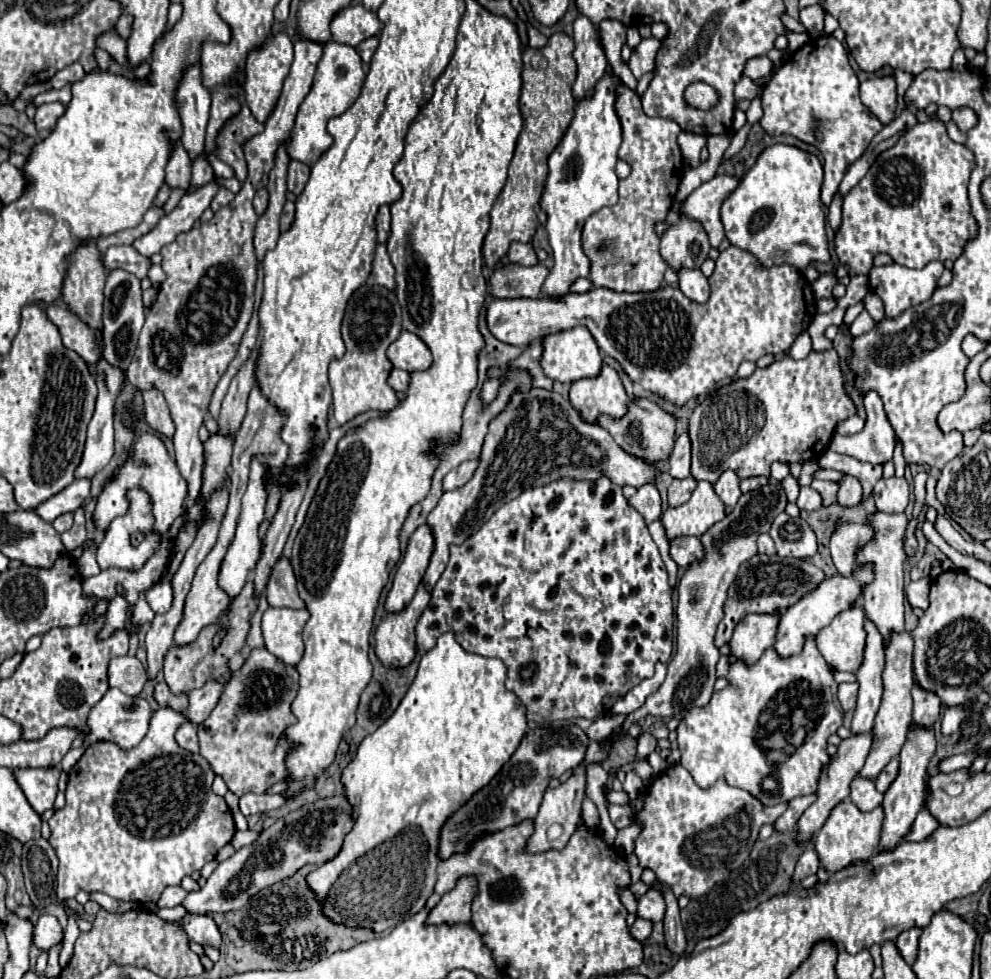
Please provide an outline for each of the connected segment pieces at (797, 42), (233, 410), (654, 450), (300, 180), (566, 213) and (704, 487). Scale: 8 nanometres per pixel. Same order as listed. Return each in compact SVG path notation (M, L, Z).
M786 29L784 35L788 37L788 47L786 47L786 53L784 53L784 59L782 59L782 61L786 61L798 47L802 47L802 45L810 39L806 33L794 33L794 31L790 31L790 29Z
M248 357L242 369L230 383L230 389L224 397L222 411L218 417L218 429L222 433L236 433L244 415L246 415L246 401L248 393L254 387L254 357Z
M630 399L628 403L628 411L622 419L610 419L610 415L598 415L598 425L602 429L606 429L614 441L630 455L638 457L638 459L646 459L646 463L650 463L650 467L654 467L656 473L658 471L658 463L666 461L670 457L670 451L674 449L674 439L676 439L676 415L668 413L666 409L662 409L660 405L652 403L650 399Z
M290 161L288 167L288 191L292 191L294 195L300 195L306 179L310 179L310 167L304 165L302 161Z
M604 75L604 79L596 85L594 95L576 103L576 115L564 139L548 157L548 179L540 199L540 207L548 215L546 231L550 235L550 245L554 251L554 267L544 283L544 291L550 297L566 295L572 281L590 275L590 259L582 249L580 237L584 221L598 209L618 203L616 161L622 143L620 121L614 113L614 89L618 83L618 77Z
M700 481L692 497L680 507L670 507L662 515L666 527L666 537L674 539L678 535L702 535L716 521L726 515L726 505L718 499L712 483Z

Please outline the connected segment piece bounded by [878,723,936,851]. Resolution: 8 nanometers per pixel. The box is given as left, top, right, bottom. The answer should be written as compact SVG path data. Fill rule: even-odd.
M918 723L910 725L910 731L906 735L906 743L900 751L900 769L894 779L894 783L888 787L884 793L884 827L882 827L882 839L880 839L880 849L892 849L902 841L902 837L910 831L918 811L924 805L924 787L926 787L926 767L928 761L932 759L936 751L936 737L932 727L918 727Z

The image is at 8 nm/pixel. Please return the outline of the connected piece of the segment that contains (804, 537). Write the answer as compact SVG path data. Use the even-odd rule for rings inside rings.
M786 513L778 515L772 523L770 537L776 543L780 557L792 555L798 559L812 557L816 553L816 535L804 519L792 519Z

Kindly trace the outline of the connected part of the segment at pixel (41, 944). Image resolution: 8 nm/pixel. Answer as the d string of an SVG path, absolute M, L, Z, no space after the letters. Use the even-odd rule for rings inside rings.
M42 913L36 923L34 923L34 929L32 929L32 943L48 953L52 947L60 945L64 941L64 929L60 925L60 921L50 915L50 913Z

